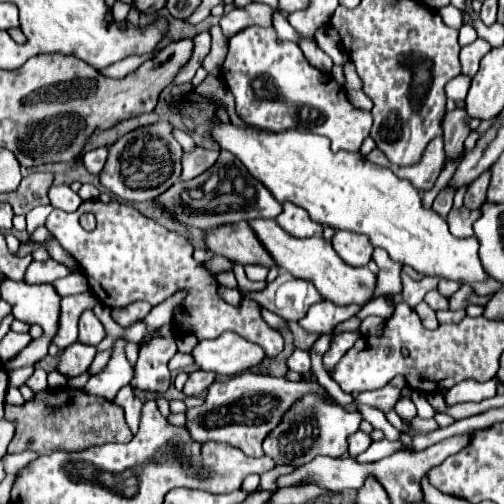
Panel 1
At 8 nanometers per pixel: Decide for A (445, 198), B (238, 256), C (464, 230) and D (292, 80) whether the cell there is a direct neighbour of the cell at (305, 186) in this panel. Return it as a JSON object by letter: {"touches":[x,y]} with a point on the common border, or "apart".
{"A":{"touches":[438,213]},"B":"apart","C":{"touches":[455,235]},"D":{"touches":[310,133]}}

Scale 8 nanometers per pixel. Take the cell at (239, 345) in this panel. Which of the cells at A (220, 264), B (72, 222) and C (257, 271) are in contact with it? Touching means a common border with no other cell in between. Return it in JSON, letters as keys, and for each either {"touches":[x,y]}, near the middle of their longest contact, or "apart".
{"A":"apart","B":{"touches":[238,335]},"C":"apart"}

